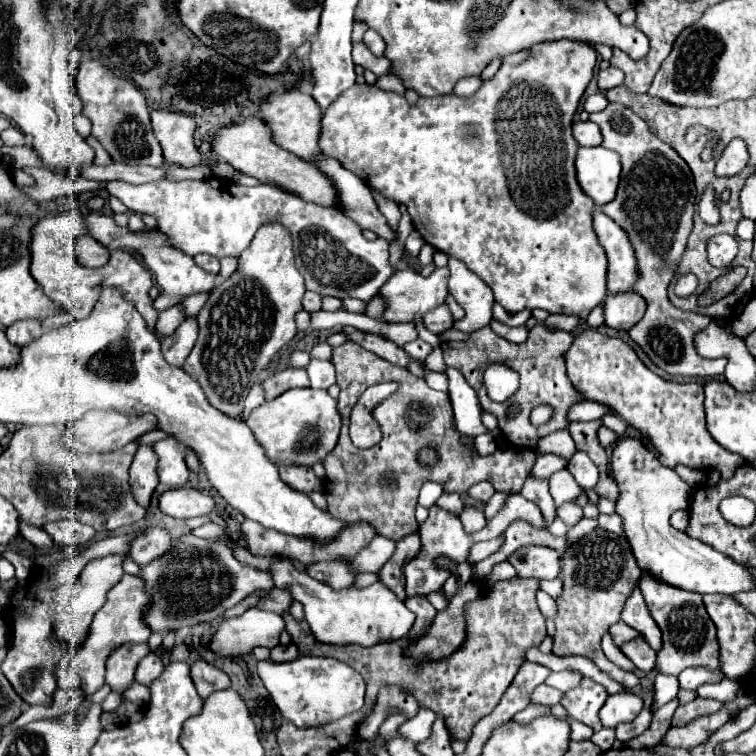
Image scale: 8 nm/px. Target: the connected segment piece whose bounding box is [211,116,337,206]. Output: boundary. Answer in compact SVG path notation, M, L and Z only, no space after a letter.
M245 116L239 122L233 122L221 130L217 130L217 134L213 136L213 142L211 142L211 152L219 160L225 160L227 164L231 164L235 170L239 170L247 176L253 176L259 182L275 184L275 186L279 186L287 192L293 192L293 194L301 196L303 200L311 200L315 204L337 206L335 190L331 188L331 182L327 180L327 176L317 172L315 166L301 160L299 156L275 146L275 142L271 140L269 128L265 126L265 122L259 116Z

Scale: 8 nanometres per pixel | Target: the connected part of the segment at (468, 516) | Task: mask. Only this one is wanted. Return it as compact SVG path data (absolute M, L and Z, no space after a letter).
M465 508L459 518L461 518L467 534L469 534L469 532L475 534L475 532L479 532L479 530L485 528L485 516L483 516L483 512L477 510L477 508Z

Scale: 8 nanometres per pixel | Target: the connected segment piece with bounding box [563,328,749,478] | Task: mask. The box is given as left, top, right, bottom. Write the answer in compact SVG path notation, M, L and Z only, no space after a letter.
M581 330L571 348L563 354L565 364L567 364L567 376L573 382L573 386L585 394L587 400L595 400L601 404L607 404L609 408L613 408L627 424L635 426L637 432L649 442L649 446L657 452L657 458L661 464L675 468L677 464L685 464L689 468L703 468L703 470L717 470L721 474L721 478L731 478L735 476L735 470L739 470L741 466L747 466L749 462L739 456L733 454L729 450L725 450L723 446L719 446L709 430L705 428L705 412L703 412L703 386L697 382L669 382L663 380L661 376L653 374L635 354L635 350L619 340L619 338L609 338L597 330Z

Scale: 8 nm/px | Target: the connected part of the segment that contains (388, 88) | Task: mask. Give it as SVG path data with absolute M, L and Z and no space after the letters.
M385 74L385 76L379 76L377 82L375 82L377 88L383 88L385 92L395 92L399 96L405 94L405 86L401 84L401 80L395 76L395 74Z

